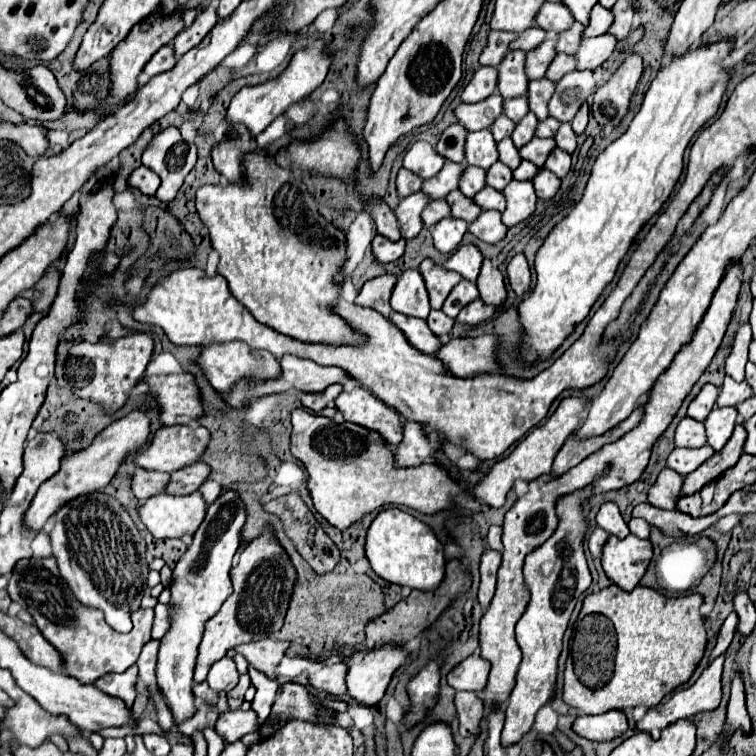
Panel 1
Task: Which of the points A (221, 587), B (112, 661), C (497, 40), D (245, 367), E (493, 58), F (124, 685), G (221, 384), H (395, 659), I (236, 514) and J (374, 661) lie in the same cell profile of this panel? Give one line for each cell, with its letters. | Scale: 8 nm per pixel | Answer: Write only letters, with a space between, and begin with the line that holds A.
A I
B
C E
D G
F
H J

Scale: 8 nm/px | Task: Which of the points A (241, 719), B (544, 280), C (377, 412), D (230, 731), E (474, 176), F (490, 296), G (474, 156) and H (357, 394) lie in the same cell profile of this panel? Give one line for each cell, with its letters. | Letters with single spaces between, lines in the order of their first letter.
A D
B
C H
E
F
G

